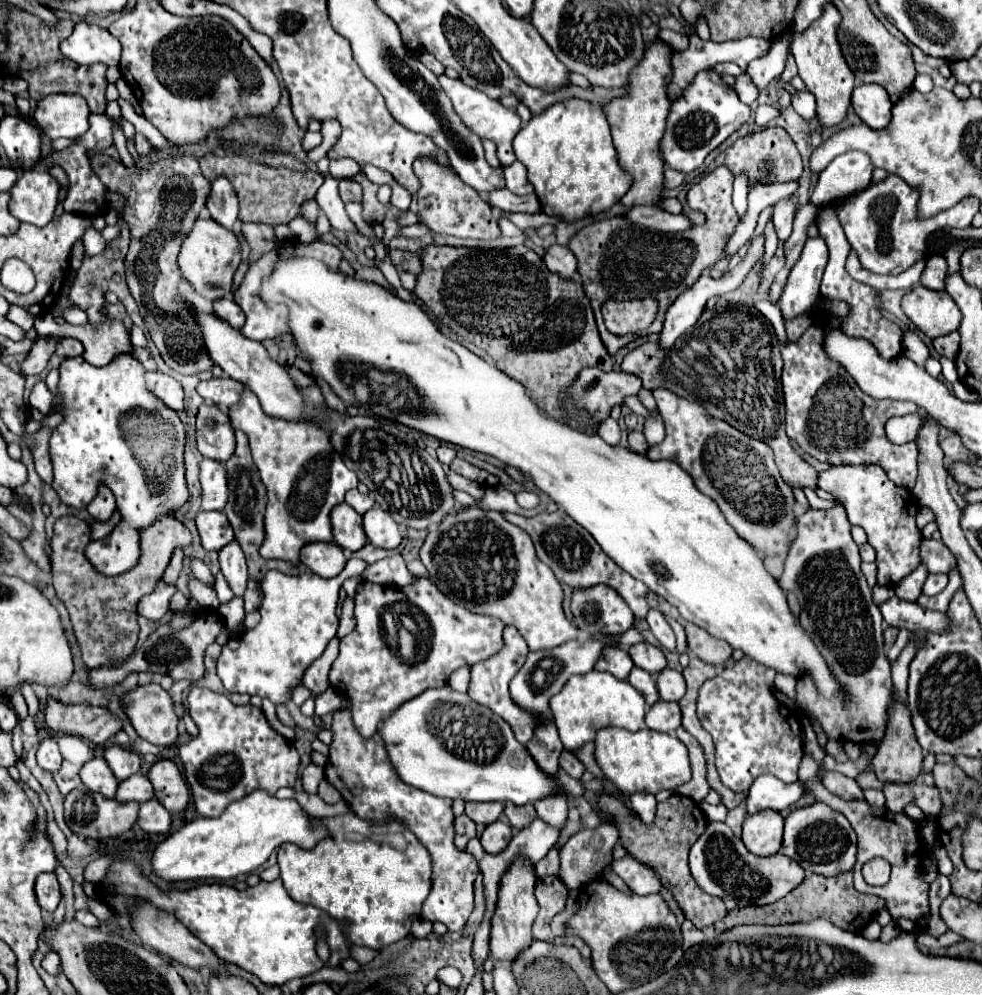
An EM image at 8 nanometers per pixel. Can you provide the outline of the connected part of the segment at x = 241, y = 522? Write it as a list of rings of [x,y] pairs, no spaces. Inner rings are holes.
[[[235,431],[235,435],[237,435],[237,449],[235,449],[233,457],[225,463],[227,479],[229,479],[229,503],[225,507],[225,515],[229,517],[229,523],[233,523],[235,537],[241,543],[241,549],[245,551],[247,565],[249,565],[249,575],[255,577],[257,581],[263,579],[263,573],[267,573],[267,569],[279,569],[283,573],[297,575],[299,569],[291,569],[283,561],[271,561],[271,559],[263,559],[259,555],[259,547],[263,543],[263,513],[265,513],[267,495],[265,495],[263,483],[259,479],[259,471],[255,469],[255,463],[251,459],[251,449],[249,449],[247,435],[243,431]]]

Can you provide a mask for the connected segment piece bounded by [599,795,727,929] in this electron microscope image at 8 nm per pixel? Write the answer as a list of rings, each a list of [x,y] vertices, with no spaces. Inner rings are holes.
[[[601,795],[599,807],[605,813],[615,813],[613,821],[617,823],[617,827],[621,831],[621,841],[623,841],[625,849],[629,851],[631,857],[635,857],[639,863],[651,867],[659,875],[661,885],[673,893],[673,897],[679,903],[685,919],[689,919],[697,929],[703,929],[707,925],[717,923],[719,919],[723,919],[727,915],[727,907],[725,907],[723,899],[705,893],[697,885],[697,881],[693,879],[689,865],[687,865],[689,849],[699,839],[699,835],[703,833],[703,829],[707,825],[707,819],[705,819],[699,803],[695,803],[695,801],[691,801],[689,797],[683,797],[683,795],[669,797],[667,801],[657,805],[655,825],[651,825],[651,827],[643,825],[639,821],[639,817],[635,817],[635,813],[631,813],[621,803],[621,799],[617,799],[615,795]]]

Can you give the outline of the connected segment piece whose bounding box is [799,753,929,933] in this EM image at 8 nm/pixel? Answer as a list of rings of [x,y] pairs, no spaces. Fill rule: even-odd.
[[[805,753],[801,767],[799,767],[799,781],[807,785],[807,791],[815,793],[817,801],[827,803],[835,811],[843,813],[849,823],[853,825],[857,837],[859,837],[859,849],[857,849],[857,863],[853,867],[855,873],[855,889],[861,893],[877,895],[887,899],[887,909],[893,915],[893,921],[903,929],[911,933],[921,933],[927,927],[927,917],[929,917],[929,903],[927,903],[927,883],[919,879],[921,873],[921,861],[923,861],[923,843],[919,841],[919,823],[915,819],[909,819],[905,813],[891,813],[887,807],[873,807],[867,801],[843,801],[829,793],[821,781],[817,781],[817,761]],[[873,857],[883,857],[891,863],[891,879],[883,887],[873,887],[867,885],[861,867],[873,859]]]

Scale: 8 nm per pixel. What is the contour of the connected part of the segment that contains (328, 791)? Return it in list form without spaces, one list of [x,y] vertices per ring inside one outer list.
[[[325,779],[321,781],[317,795],[319,795],[327,805],[335,805],[335,803],[339,803],[339,801],[341,801],[341,795],[337,793],[337,789],[335,789],[333,785],[329,785]]]

